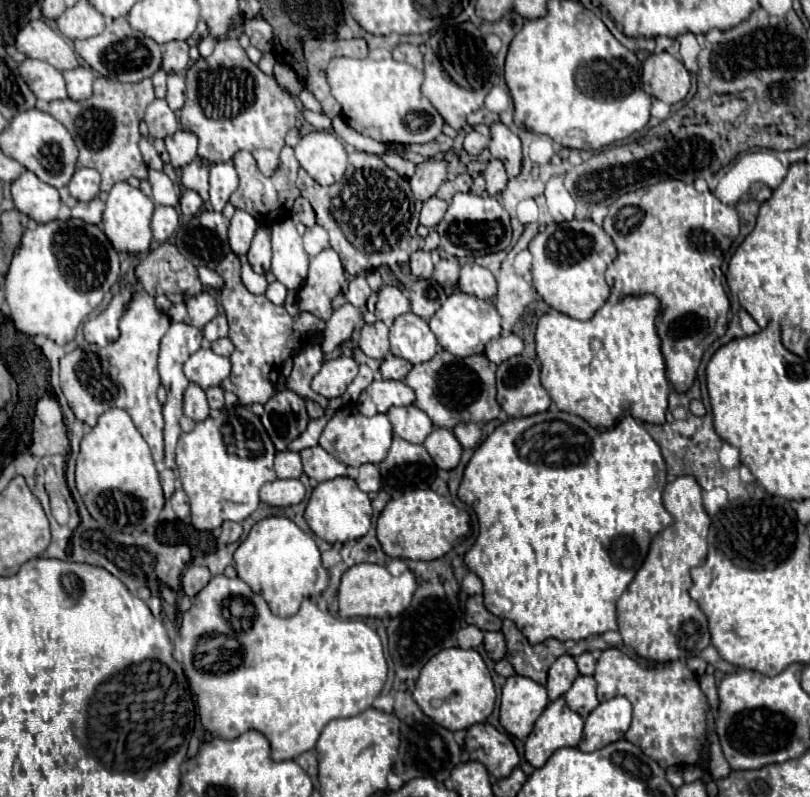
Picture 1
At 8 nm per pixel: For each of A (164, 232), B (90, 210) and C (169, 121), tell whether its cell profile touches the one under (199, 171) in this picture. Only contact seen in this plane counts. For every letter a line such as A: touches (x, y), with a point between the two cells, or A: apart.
A: apart
B: apart
C: apart

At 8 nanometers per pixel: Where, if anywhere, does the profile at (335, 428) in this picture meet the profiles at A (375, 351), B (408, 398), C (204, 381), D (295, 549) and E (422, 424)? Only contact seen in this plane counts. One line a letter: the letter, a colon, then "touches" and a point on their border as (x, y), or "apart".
A: apart
B: touches (365, 414)
C: apart
D: apart
E: touches (390, 423)

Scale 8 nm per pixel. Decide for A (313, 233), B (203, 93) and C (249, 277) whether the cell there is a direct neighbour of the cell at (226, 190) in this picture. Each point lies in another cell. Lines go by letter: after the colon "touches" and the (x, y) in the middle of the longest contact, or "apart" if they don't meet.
A: apart
B: touches (220, 162)
C: apart

